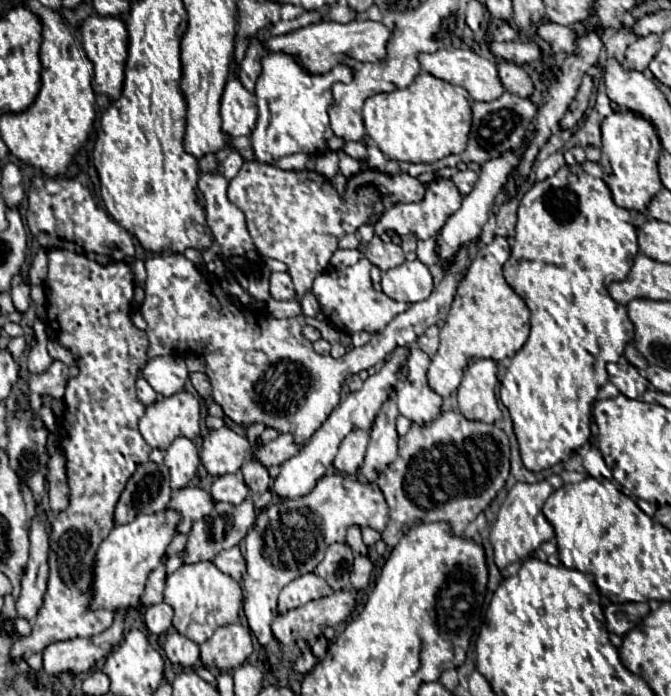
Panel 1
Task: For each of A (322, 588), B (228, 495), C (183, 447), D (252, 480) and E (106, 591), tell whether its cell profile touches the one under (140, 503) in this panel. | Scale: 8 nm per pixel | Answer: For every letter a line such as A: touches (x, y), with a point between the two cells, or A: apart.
A: apart
B: apart
C: touches (169, 476)
D: apart
E: touches (139, 514)

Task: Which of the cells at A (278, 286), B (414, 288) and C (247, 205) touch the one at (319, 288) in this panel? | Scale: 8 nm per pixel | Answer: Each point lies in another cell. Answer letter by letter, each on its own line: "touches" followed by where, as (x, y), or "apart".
A: apart
B: touches (393, 298)
C: touches (317, 275)

